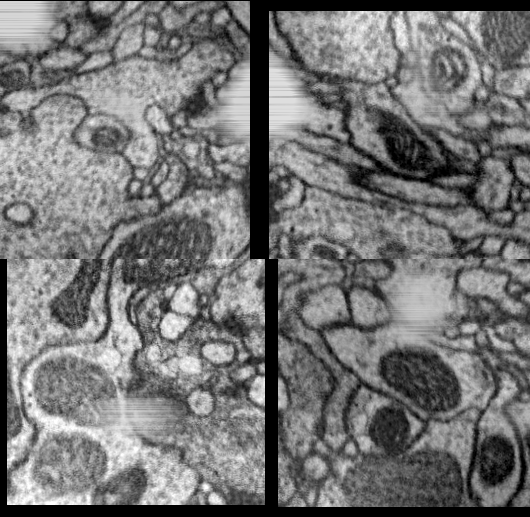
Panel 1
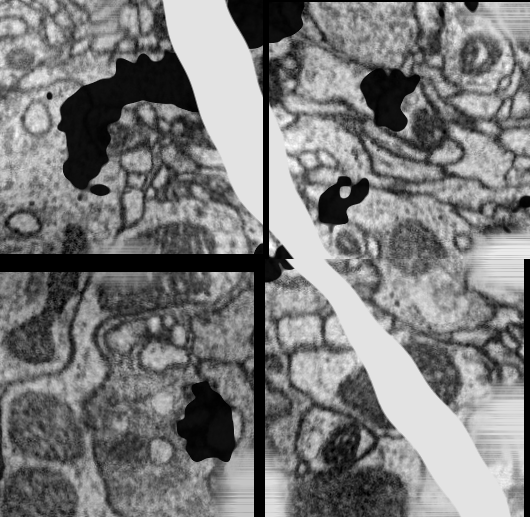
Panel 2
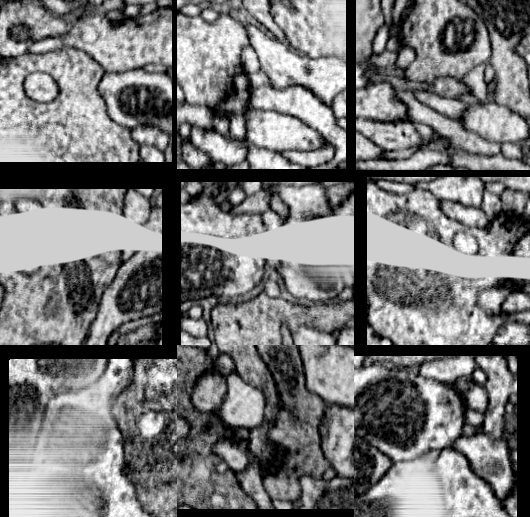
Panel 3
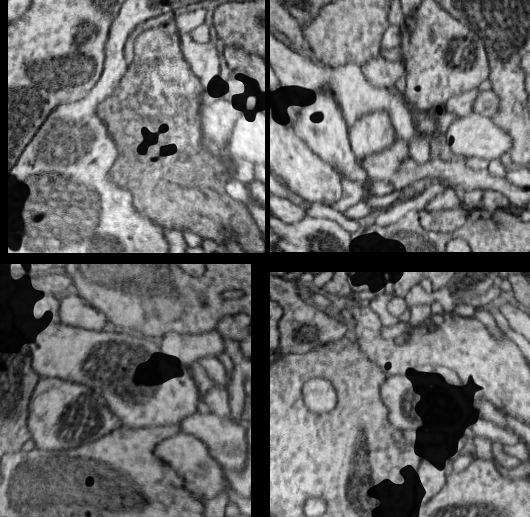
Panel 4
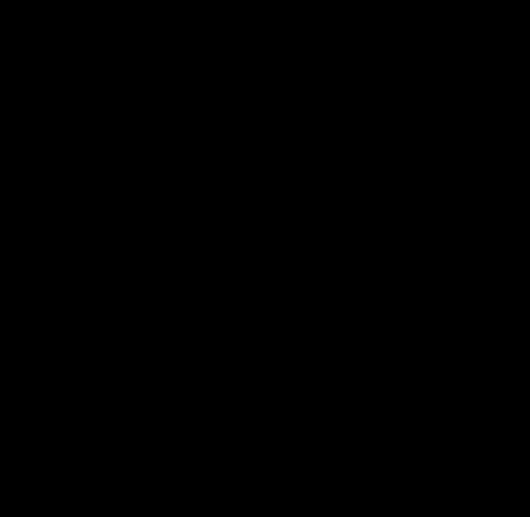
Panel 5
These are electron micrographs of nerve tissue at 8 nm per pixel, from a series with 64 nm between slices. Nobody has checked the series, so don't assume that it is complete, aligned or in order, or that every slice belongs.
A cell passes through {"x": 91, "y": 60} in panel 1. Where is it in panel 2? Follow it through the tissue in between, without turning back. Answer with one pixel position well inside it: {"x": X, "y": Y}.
{"x": 105, "y": 43}

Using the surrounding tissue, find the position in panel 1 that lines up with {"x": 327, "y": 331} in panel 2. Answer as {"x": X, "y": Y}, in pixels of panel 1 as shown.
{"x": 351, "y": 300}

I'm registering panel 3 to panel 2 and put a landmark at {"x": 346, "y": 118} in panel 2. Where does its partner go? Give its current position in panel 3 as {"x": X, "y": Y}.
{"x": 305, "y": 112}

